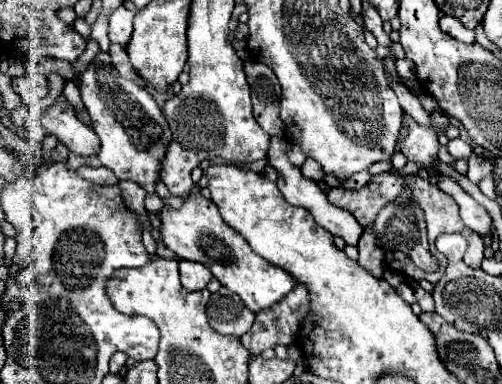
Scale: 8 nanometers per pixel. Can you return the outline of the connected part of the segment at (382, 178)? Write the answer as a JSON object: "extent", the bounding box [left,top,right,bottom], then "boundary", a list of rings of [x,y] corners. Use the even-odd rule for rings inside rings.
{"extent":[336,169,394,229],"boundary":[[[394,169],[374,175],[362,189],[338,189],[336,195],[336,207],[350,211],[366,229],[372,221],[376,221],[378,211],[384,207],[378,201],[384,201],[384,197],[394,197]]]}

